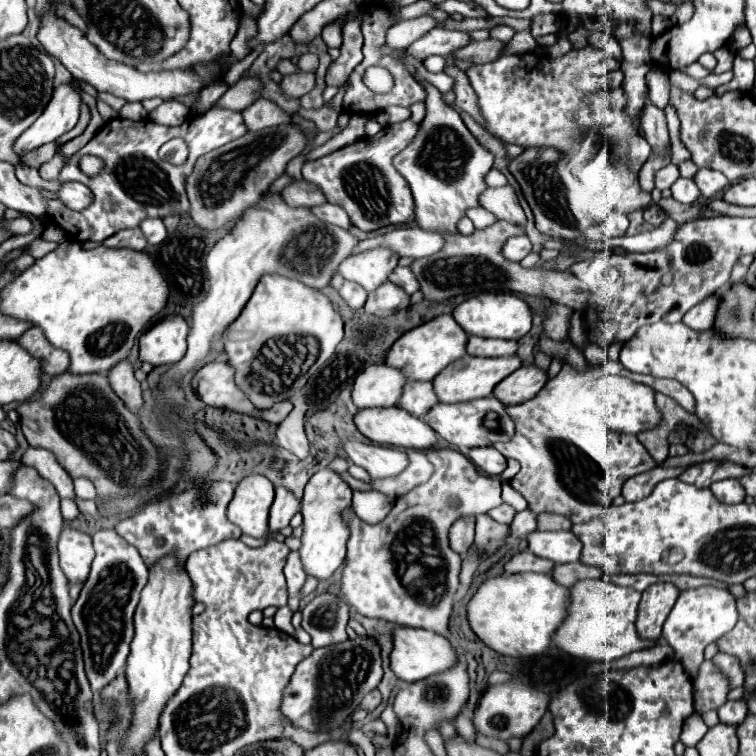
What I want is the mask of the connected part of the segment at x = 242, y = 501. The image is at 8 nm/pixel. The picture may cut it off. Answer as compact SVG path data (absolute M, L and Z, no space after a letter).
M266 476L244 478L228 504L228 520L248 536L268 538L268 512L274 500L274 486Z

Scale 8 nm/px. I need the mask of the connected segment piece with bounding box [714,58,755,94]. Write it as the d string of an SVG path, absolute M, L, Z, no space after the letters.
M736 58L734 60L734 78L724 84L724 86L718 86L714 90L714 94L724 94L728 90L750 90L755 79L755 64L752 60L740 60Z

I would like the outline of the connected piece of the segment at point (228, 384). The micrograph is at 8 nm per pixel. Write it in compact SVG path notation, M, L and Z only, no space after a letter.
M210 362L204 368L200 368L192 380L194 390L198 392L198 398L204 400L208 406L226 408L250 416L262 418L264 410L258 410L246 396L236 388L234 382L234 368L226 362Z

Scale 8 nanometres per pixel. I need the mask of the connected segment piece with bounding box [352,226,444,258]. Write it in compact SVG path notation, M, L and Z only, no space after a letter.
M412 226L412 228L398 228L388 234L362 240L356 244L352 254L360 254L360 252L366 252L372 248L388 248L398 256L424 258L424 256L438 252L442 248L442 244L444 244L444 240L436 232Z

